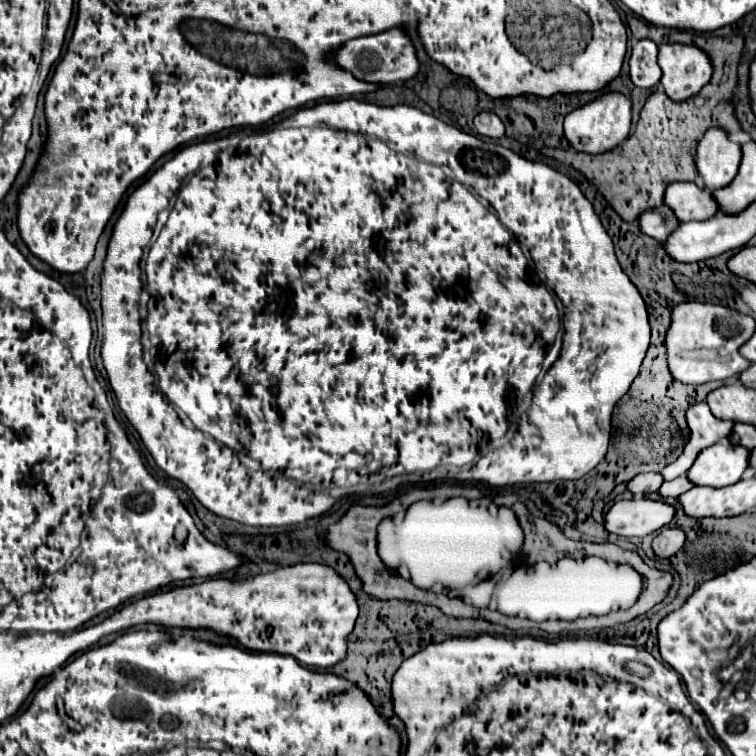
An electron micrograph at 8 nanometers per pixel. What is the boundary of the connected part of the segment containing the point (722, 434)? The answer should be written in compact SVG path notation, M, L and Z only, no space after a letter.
M706 402L690 406L686 416L688 416L688 426L690 426L690 442L686 444L684 454L674 464L670 464L662 470L664 480L674 480L678 476L688 474L688 470L696 462L696 456L704 448L716 444L718 440L728 438L736 424L734 420L720 420L720 418L712 416Z

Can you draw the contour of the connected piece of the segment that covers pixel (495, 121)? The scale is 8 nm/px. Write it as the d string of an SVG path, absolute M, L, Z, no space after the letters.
M480 112L474 118L474 126L476 126L478 134L490 136L490 138L504 136L504 124L502 124L502 120L496 114L492 114L492 112Z

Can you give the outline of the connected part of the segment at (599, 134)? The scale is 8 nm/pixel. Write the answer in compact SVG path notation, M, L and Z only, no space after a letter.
M604 92L588 104L572 110L564 118L564 134L570 140L572 148L578 152L600 154L618 146L628 134L632 126L632 100L622 92Z

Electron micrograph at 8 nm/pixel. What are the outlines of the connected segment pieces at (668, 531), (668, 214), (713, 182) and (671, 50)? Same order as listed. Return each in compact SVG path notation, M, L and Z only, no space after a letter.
M666 526L660 530L660 534L654 538L652 548L660 558L670 558L676 554L686 542L686 532L678 526Z
M660 206L660 208L650 208L644 214L640 214L638 224L644 234L664 242L680 226L680 220L676 218L670 206Z
M710 128L700 138L696 154L696 168L704 176L704 186L708 186L712 192L728 186L738 172L740 158L740 144L732 142L724 128Z
M660 44L658 64L662 68L662 86L676 102L694 96L714 72L708 54L690 44Z

